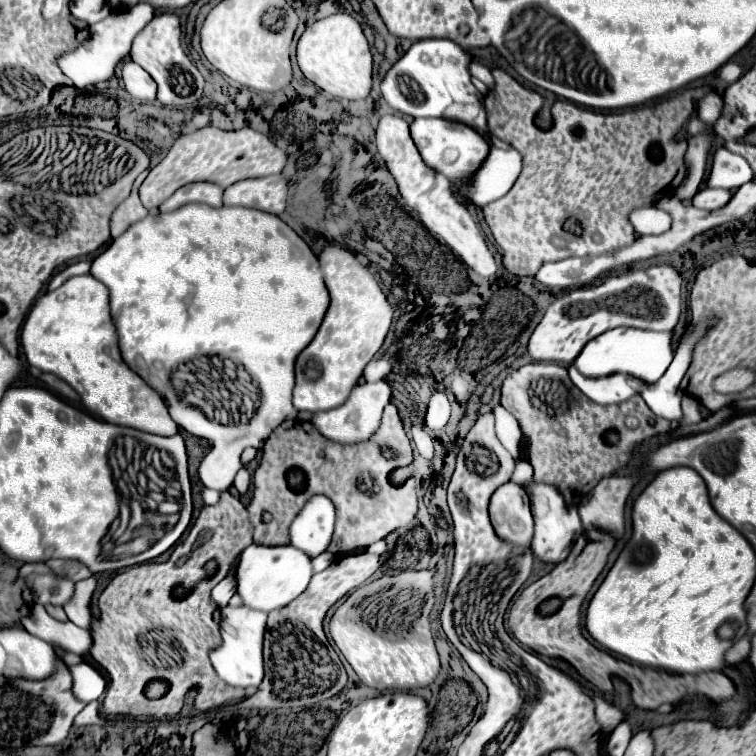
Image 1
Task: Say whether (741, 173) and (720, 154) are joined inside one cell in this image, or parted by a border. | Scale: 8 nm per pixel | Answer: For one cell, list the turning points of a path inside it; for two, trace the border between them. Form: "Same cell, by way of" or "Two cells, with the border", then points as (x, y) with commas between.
Same cell, by way of (744, 167)

